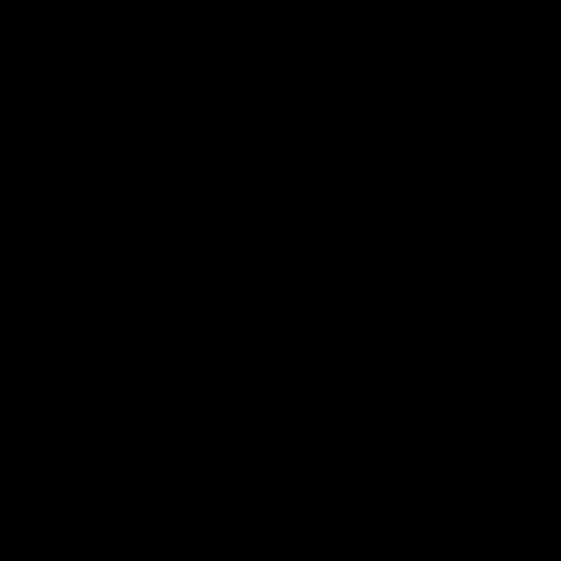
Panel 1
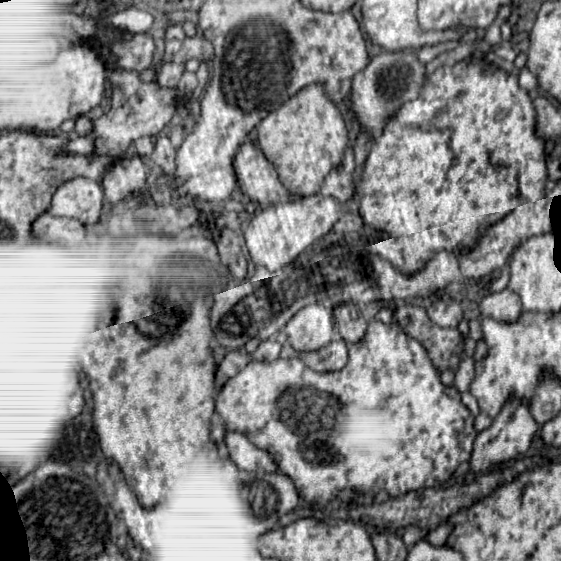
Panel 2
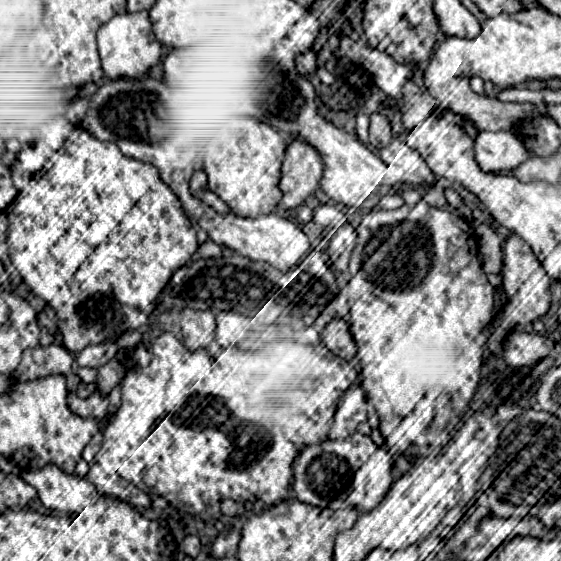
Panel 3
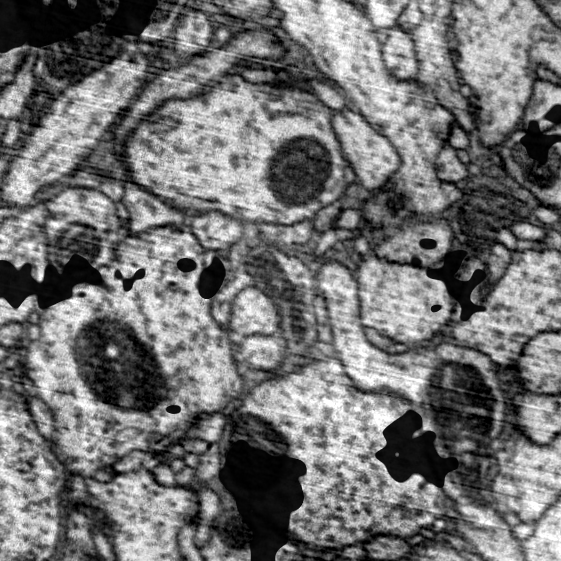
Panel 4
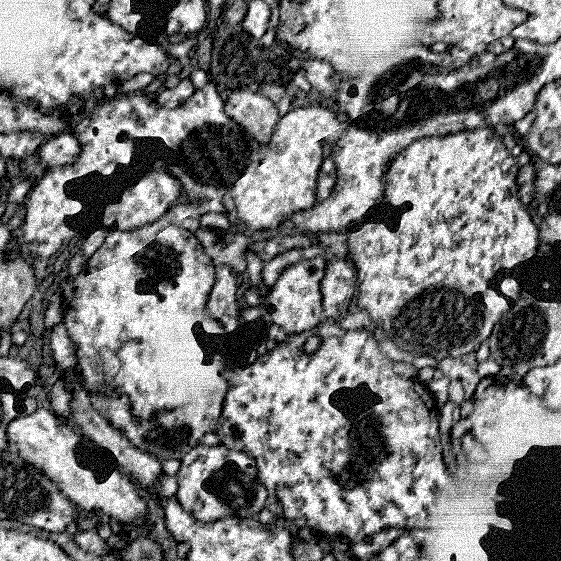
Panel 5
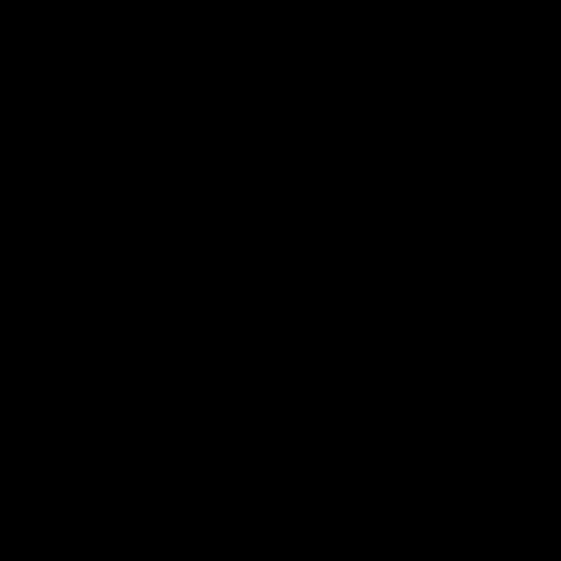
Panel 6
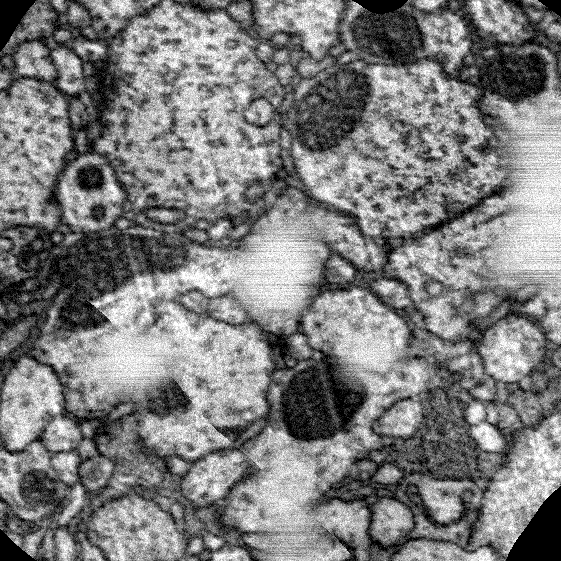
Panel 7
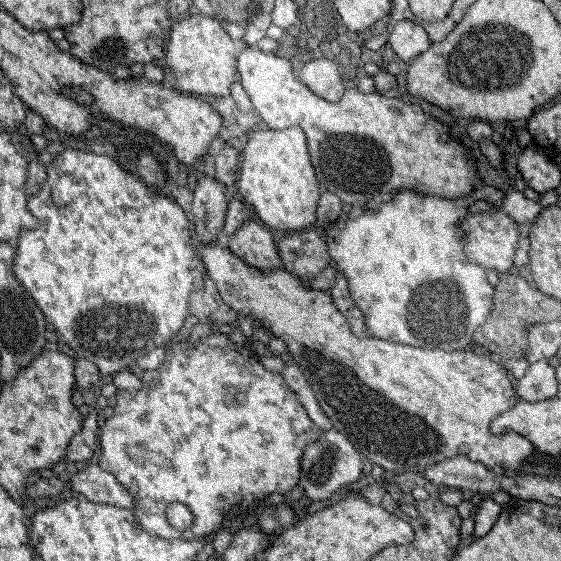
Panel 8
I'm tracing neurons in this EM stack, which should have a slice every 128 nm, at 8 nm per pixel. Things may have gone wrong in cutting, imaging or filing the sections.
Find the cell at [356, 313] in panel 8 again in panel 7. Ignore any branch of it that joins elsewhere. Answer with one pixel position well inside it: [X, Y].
[197, 303]

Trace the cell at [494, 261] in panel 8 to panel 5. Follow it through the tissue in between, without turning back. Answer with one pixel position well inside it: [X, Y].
[144, 201]

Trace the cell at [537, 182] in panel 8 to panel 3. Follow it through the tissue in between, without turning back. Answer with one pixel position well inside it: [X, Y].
[495, 152]

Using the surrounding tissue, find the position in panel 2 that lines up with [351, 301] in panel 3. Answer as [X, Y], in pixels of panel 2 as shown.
[209, 329]

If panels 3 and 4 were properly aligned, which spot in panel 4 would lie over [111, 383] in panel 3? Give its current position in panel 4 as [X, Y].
[189, 442]

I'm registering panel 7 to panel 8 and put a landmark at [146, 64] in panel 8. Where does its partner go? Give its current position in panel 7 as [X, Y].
[523, 290]

